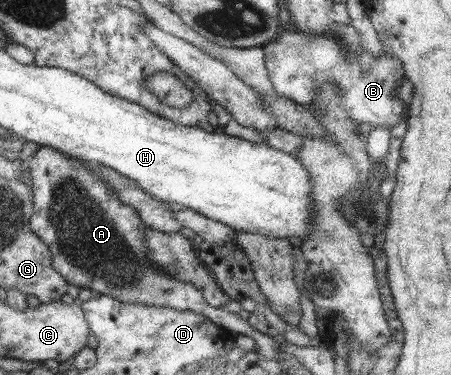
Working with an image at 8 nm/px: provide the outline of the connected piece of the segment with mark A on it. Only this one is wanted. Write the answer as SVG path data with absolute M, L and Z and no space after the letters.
M40 145L26 162L32 181L31 199L34 201L30 229L36 231L44 243L48 243L48 252L52 251L51 267L56 267L60 276L64 275L64 280L68 279L67 284L112 296L122 303L192 311L213 324L228 328L232 334L254 340L254 352L262 359L278 359L280 346L269 336L250 327L247 320L222 308L210 307L200 291L191 284L169 279L147 267L145 259L148 254L143 243L146 227L134 208L122 204L114 191L110 191L104 181L90 171L90 167L84 167L88 162L44 145Z

